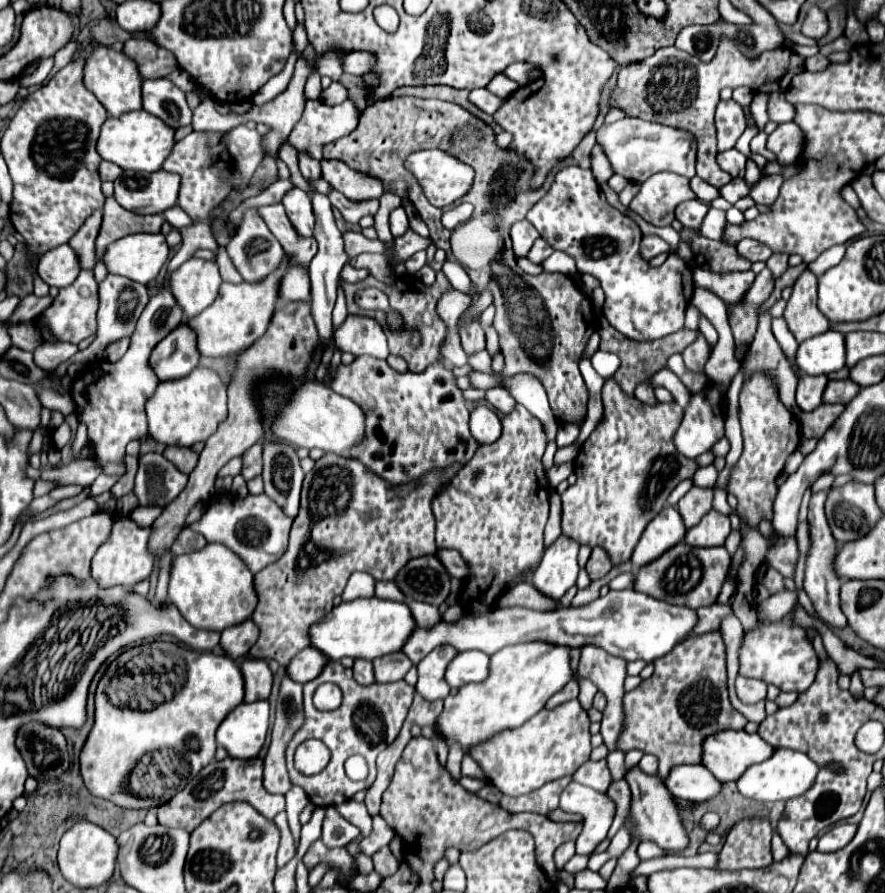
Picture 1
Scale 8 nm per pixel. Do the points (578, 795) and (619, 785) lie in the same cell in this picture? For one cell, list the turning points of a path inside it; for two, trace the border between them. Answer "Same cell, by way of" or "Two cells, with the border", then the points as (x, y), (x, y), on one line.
Two cells, with the border (605, 793), (610, 797), (610, 800), (612, 800), (612, 802), (614, 802), (615, 804), (614, 819), (608, 831), (607, 840)

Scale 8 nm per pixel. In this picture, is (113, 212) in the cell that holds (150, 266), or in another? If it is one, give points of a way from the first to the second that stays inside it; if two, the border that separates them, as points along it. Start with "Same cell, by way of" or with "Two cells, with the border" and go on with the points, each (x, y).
Two cells, with the border (103, 260), (106, 250), (109, 249), (109, 247), (114, 242), (117, 242), (118, 240), (125, 238), (126, 236), (139, 233), (160, 233)

